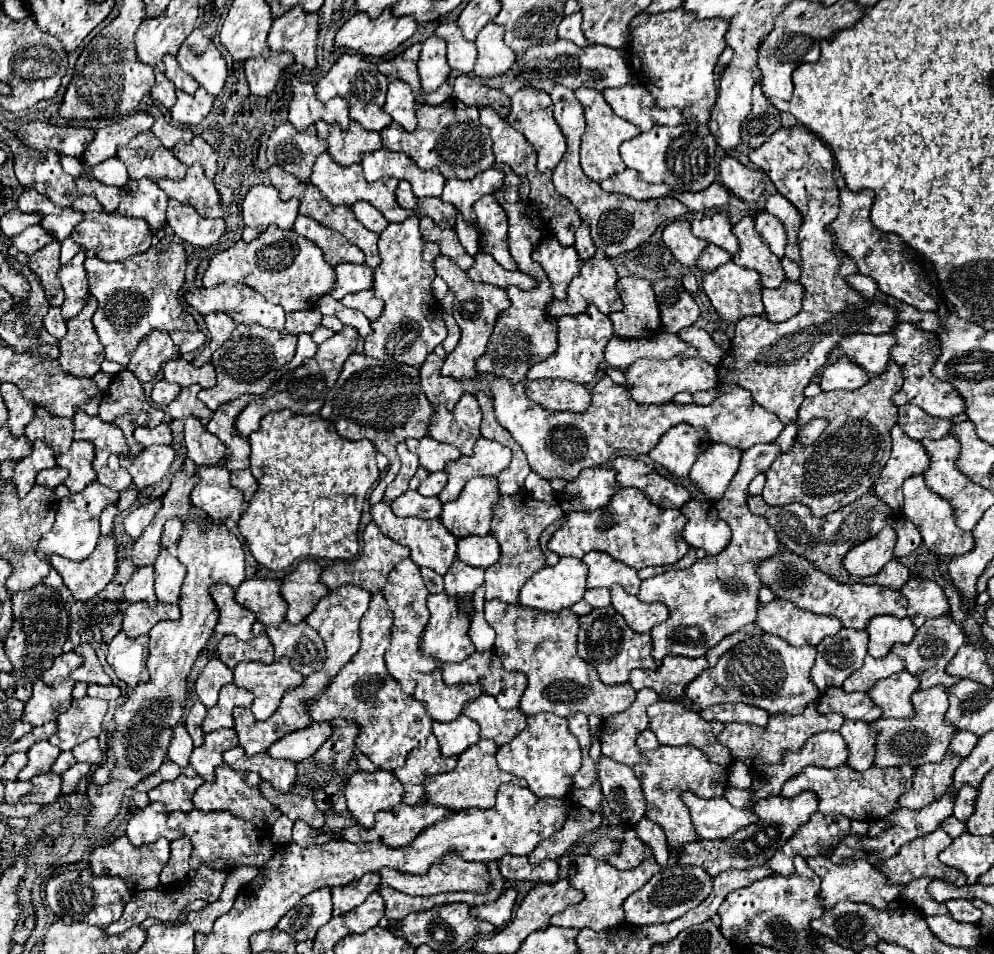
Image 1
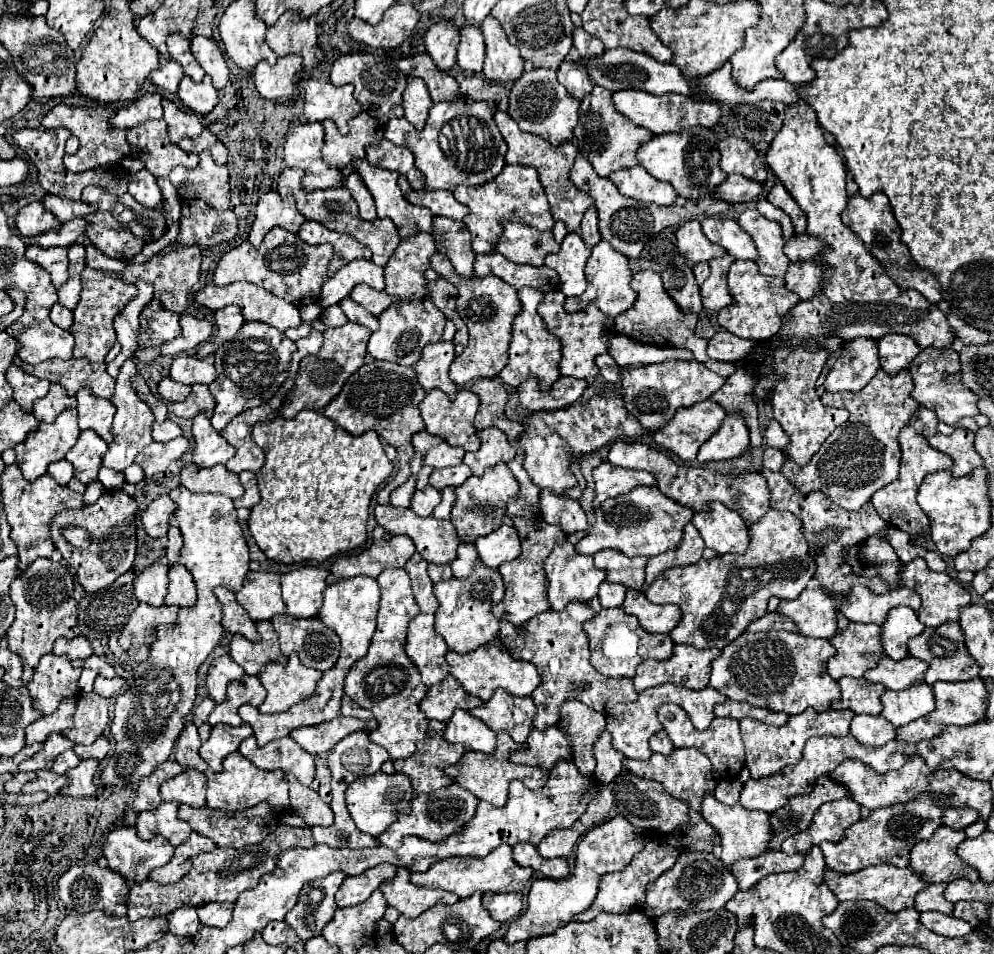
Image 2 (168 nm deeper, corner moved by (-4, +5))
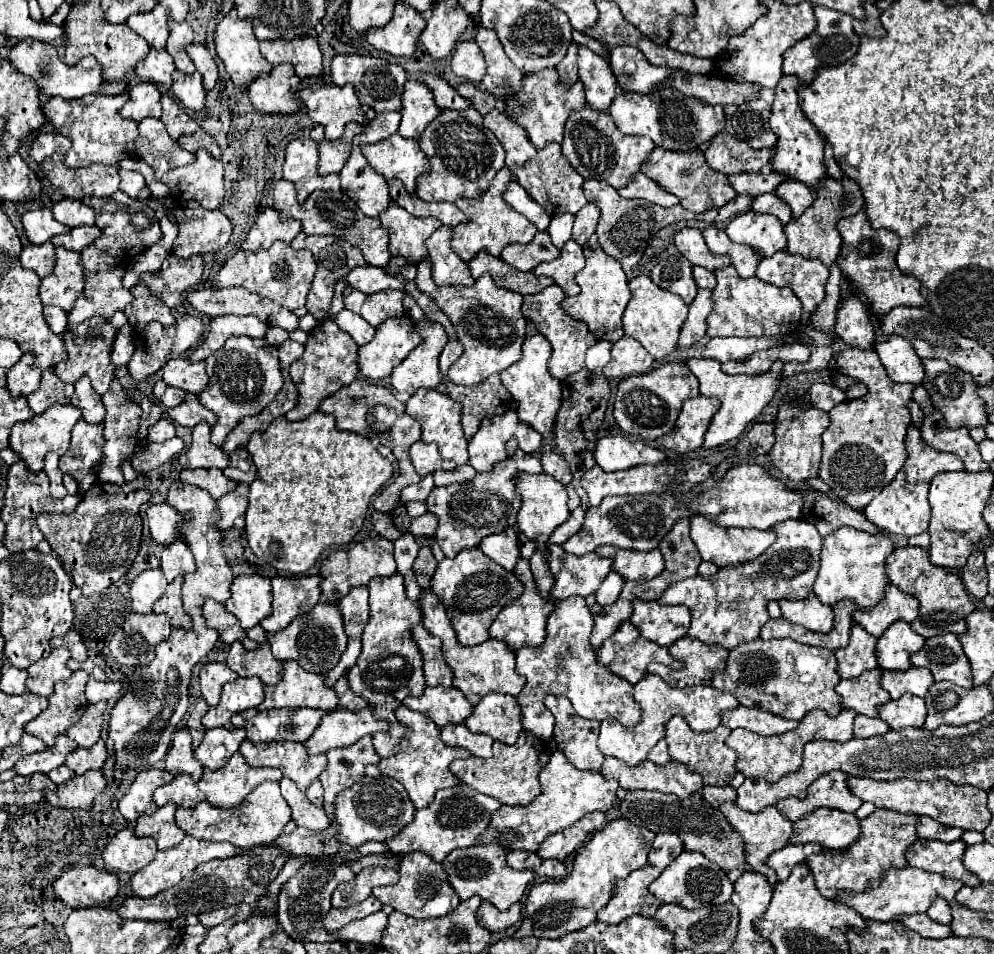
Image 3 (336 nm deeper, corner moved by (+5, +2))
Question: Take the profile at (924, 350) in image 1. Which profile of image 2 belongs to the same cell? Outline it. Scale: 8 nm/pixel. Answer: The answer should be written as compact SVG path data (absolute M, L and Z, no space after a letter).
M925 348L923 356L913 358L909 364L909 372L913 376L913 392L911 396L921 402L921 406L933 410L939 418L939 422L955 424L963 416L975 416L977 410L977 394L967 390L961 384L961 366L959 366L959 354L953 348Z

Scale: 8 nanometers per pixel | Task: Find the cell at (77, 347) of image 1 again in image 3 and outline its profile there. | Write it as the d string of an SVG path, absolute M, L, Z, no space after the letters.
M88 245L82 249L82 261L84 261L84 277L86 277L86 287L84 293L78 297L74 309L68 313L68 325L74 327L76 323L82 323L84 319L92 315L100 317L112 317L116 311L124 309L134 297L132 293L122 285L122 277L126 273L126 261L120 261L118 257L110 257L108 253L102 253L94 245Z

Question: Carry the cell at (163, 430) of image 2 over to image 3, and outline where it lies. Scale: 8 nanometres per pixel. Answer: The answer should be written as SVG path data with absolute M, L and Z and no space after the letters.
M160 419L156 425L150 427L150 433L148 433L148 441L166 441L166 439L172 439L176 437L176 431L174 431L174 423L168 421L168 419Z

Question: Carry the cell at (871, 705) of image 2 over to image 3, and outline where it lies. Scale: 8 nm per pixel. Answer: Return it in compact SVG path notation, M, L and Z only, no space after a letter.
M870 669L864 671L858 679L842 679L836 687L842 697L842 707L854 709L856 713L868 717L878 717L878 707L890 701L888 691L884 691L880 685L880 677L882 669Z

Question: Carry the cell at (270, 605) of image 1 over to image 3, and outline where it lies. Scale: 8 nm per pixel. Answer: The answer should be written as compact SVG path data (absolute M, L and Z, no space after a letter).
M240 575L232 581L230 591L232 597L226 601L226 609L240 621L244 629L256 627L272 613L272 591L268 577Z

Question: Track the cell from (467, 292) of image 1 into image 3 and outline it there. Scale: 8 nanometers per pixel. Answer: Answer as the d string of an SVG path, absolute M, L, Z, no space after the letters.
M422 259L416 275L416 287L422 293L428 293L436 305L446 313L446 317L454 323L458 339L464 345L462 357L452 363L450 377L456 385L480 385L490 375L508 369L518 363L522 357L522 343L526 339L526 319L520 311L522 295L506 291L498 287L488 273L484 273L472 287L436 287L432 281L432 263L430 259Z

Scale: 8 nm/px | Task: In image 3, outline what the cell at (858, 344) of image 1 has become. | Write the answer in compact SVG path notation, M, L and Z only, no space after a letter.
M892 335L890 341L874 347L880 355L880 361L886 367L886 373L892 375L896 383L912 383L918 385L924 379L922 359L916 355L912 343L906 337Z

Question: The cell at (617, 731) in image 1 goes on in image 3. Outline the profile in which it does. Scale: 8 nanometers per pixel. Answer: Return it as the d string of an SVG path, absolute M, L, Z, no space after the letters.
M648 675L644 681L634 685L634 699L642 707L642 719L634 729L624 729L618 721L604 721L600 727L600 737L598 737L598 749L604 755L616 757L628 765L638 765L648 757L648 751L664 737L664 725L670 717L680 715L686 719L686 723L694 731L712 731L716 729L722 721L720 715L726 709L736 709L738 701L732 693L724 693L706 685L696 685L696 687L684 687L684 689L674 689L670 687L660 675Z

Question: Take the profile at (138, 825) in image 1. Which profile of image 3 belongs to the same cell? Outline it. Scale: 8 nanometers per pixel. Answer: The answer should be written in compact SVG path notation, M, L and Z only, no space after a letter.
M168 803L154 811L152 815L142 815L136 821L138 837L152 837L158 843L158 849L170 849L184 839L184 831L174 821L176 805Z

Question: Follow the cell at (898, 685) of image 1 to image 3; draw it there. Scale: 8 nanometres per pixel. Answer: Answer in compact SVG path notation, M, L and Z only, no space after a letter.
M904 693L896 701L884 703L878 711L880 711L880 719L884 719L894 731L904 727L922 727L926 721L924 699L912 697L910 693Z

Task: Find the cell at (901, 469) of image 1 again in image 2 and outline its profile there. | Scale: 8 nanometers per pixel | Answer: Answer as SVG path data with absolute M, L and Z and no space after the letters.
M905 426L899 432L899 446L901 446L901 470L897 480L893 480L891 484L887 484L885 488L877 490L871 498L877 514L889 522L891 526L897 526L899 530L907 532L907 534L919 534L921 530L929 532L929 520L925 518L925 512L919 508L915 496L917 496L917 486L921 484L921 480L925 478L925 474L937 472L937 470L947 470L951 466L951 458L935 448L929 446L929 442L917 434L911 426Z

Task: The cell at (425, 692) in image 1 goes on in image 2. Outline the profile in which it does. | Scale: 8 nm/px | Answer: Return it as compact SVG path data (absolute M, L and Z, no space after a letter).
M447 676L443 682L427 690L427 696L421 702L421 710L427 718L449 722L455 710L471 710L481 704L481 698L467 694L465 690L461 690L461 684L453 676Z

